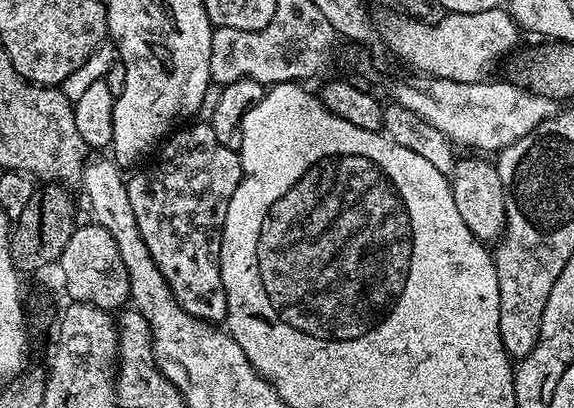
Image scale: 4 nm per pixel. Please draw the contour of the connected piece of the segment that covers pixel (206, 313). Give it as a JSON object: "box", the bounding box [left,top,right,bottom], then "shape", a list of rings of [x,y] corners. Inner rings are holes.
{"box":[127,121,244,324],"shape":[[[197,121],[196,126],[192,125],[177,129],[159,147],[156,163],[145,170],[137,169],[137,174],[127,179],[127,186],[142,240],[154,264],[168,281],[176,303],[190,316],[209,324],[220,324],[228,317],[226,288],[220,275],[220,231],[224,229],[230,196],[234,196],[234,188],[238,188],[244,173],[239,153],[226,148],[218,136],[214,136],[214,128],[209,123]]]}

